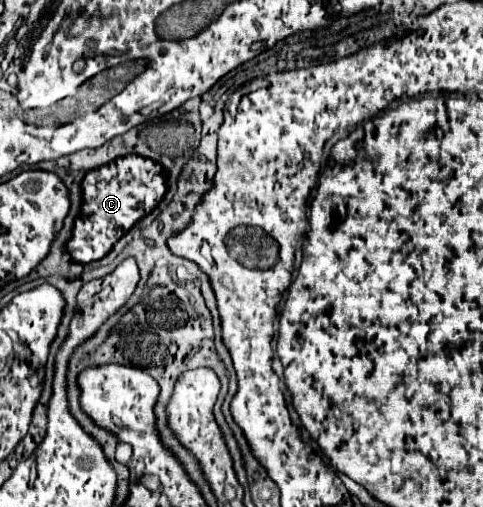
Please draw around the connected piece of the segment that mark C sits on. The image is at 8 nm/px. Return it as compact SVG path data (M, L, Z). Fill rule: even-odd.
M124 156L122 160L114 160L114 164L106 164L106 168L90 172L90 176L82 180L82 212L76 218L72 238L66 244L72 260L80 264L102 260L138 220L148 216L164 200L168 190L166 180L162 164L142 156Z

